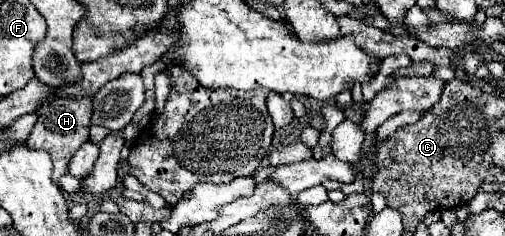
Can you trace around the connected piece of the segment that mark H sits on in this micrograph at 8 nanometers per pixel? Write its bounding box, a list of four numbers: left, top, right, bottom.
[27,98,91,184]

